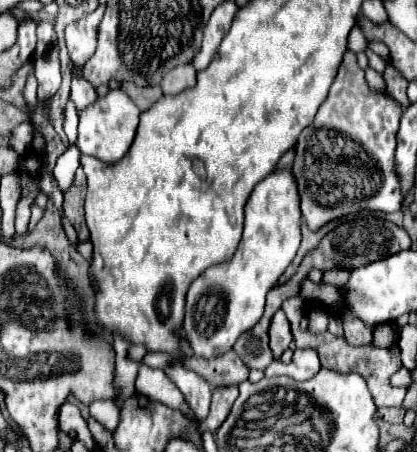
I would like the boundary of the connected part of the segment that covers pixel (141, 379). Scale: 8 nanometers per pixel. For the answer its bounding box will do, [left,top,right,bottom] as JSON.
[136,365,196,421]

